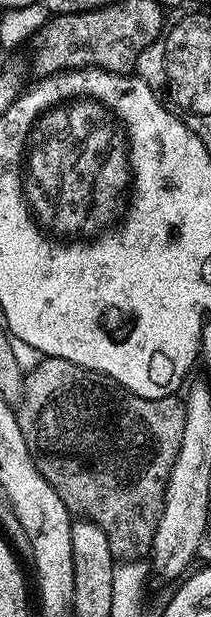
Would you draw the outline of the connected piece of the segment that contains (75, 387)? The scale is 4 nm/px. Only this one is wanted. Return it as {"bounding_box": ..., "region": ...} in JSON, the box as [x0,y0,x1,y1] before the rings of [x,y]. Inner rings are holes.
{"bounding_box":[16,357,185,559],"region":[[[43,357],[39,366],[26,375],[25,399],[16,413],[36,468],[56,488],[56,496],[64,500],[71,515],[104,528],[115,559],[145,559],[154,548],[168,476],[172,464],[176,464],[180,440],[184,440],[185,405],[174,396],[141,398],[111,382],[105,374],[85,370],[63,358]]]}

